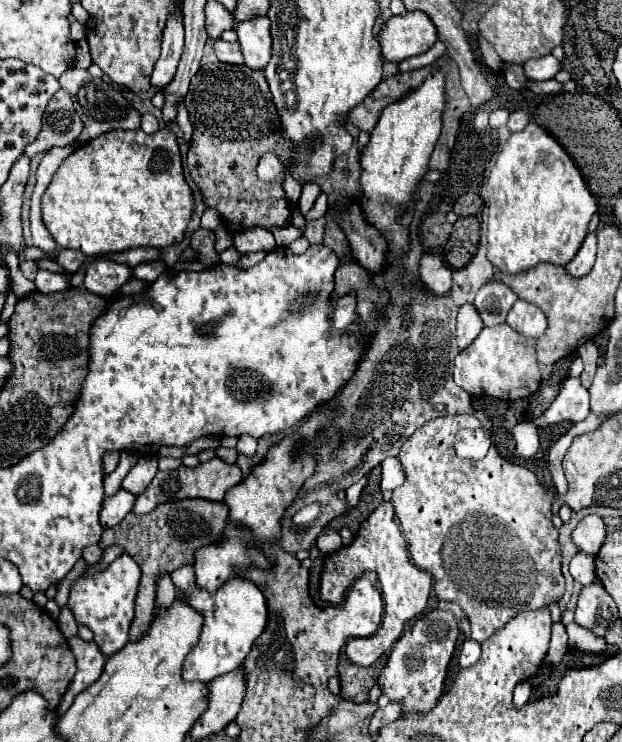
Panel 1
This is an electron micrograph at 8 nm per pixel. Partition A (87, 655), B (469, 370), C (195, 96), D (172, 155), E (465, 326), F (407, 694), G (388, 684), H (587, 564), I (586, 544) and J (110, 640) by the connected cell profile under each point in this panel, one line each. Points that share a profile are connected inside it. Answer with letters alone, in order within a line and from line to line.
A
B
C
D
E
F G
H
I
J

